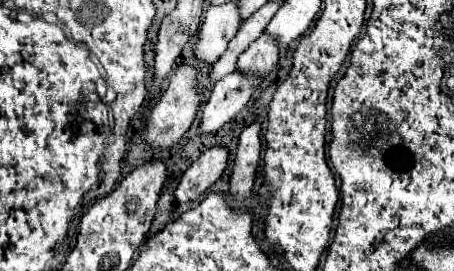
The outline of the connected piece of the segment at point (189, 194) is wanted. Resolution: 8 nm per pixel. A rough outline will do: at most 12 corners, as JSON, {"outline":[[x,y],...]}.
{"outline":[[207,149],[181,177],[175,201],[199,199],[225,171],[227,149]]}

